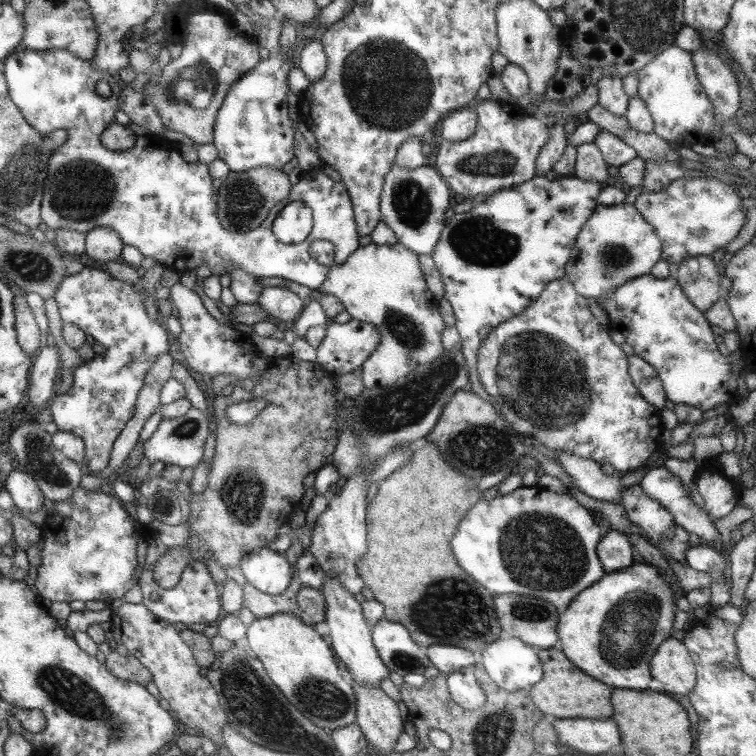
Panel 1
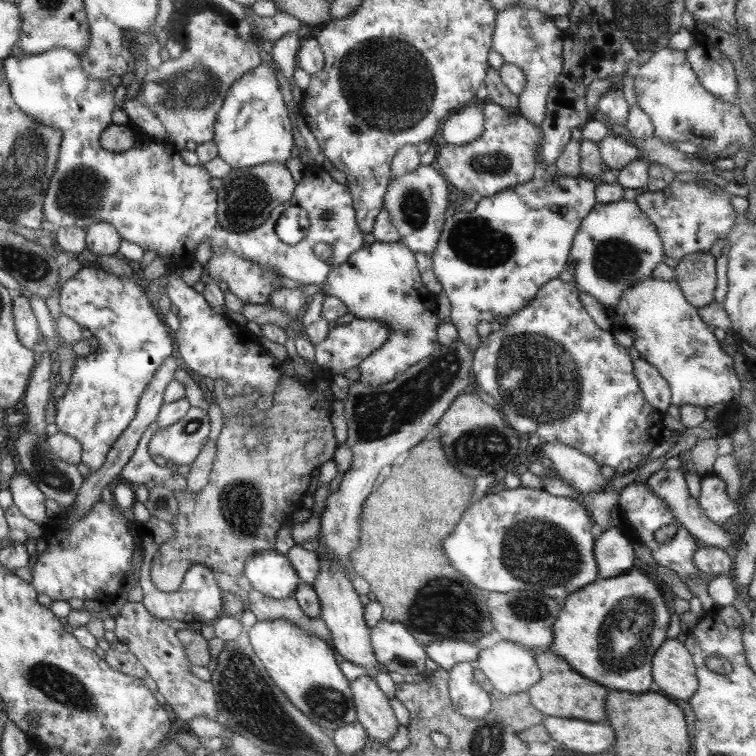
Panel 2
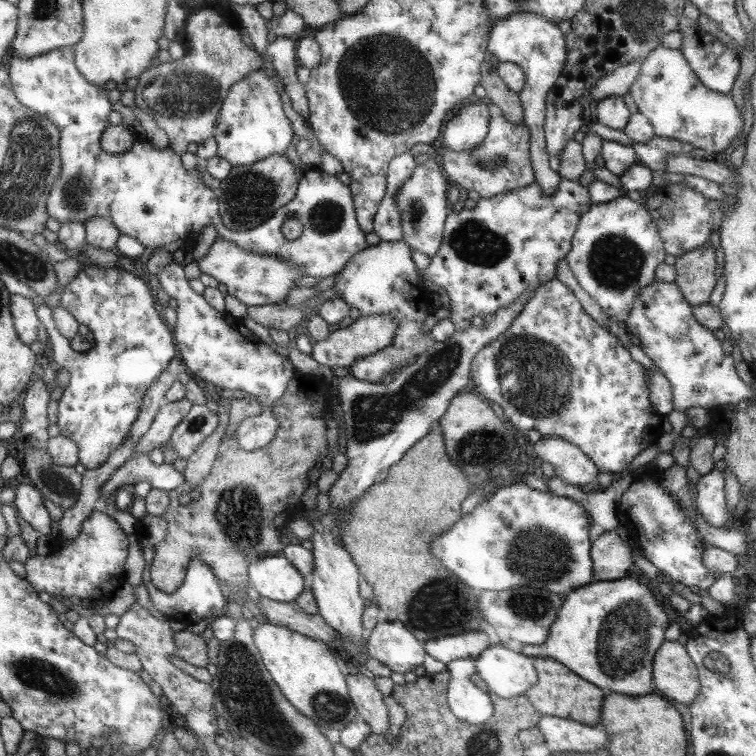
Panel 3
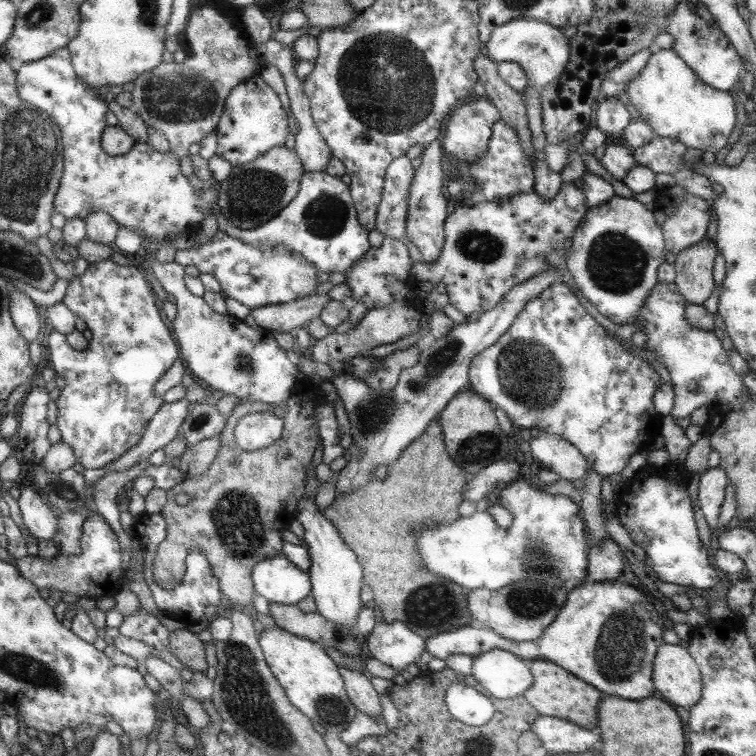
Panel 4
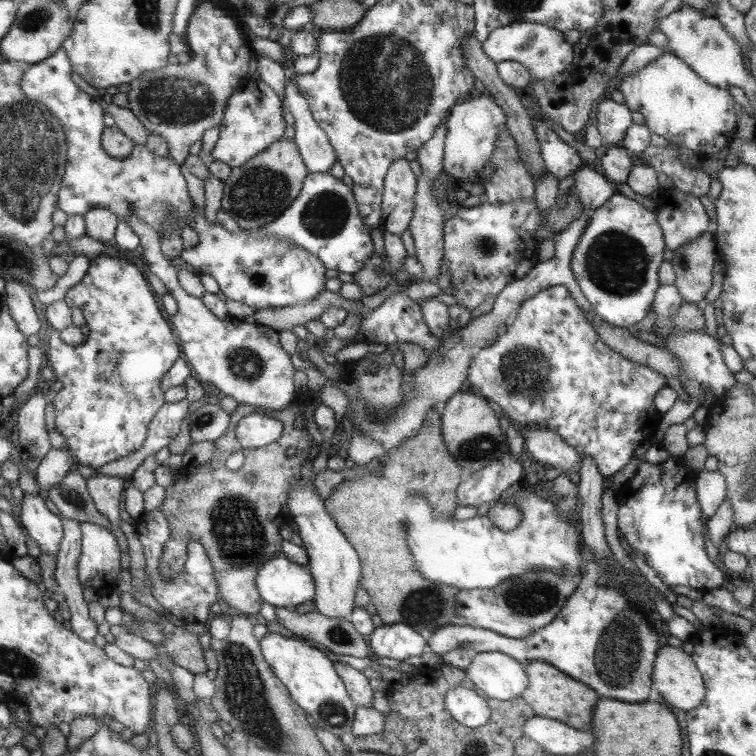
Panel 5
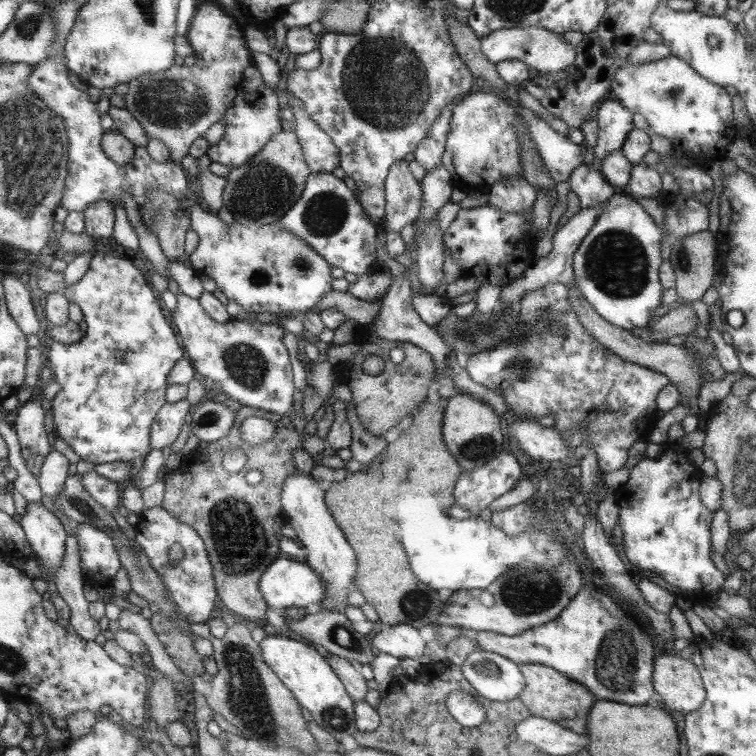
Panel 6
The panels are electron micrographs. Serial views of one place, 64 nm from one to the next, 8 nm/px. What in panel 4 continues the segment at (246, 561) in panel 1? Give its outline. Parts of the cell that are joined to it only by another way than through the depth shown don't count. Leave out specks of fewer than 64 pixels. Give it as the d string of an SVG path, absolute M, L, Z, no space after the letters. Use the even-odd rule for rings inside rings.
M274 557L253 570L253 584L258 594L274 604L298 604L313 594L312 579L288 558Z

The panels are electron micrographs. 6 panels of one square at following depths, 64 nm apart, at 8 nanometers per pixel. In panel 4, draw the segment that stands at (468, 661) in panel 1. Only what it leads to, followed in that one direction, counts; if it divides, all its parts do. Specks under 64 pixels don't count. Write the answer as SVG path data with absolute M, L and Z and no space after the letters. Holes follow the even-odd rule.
M599 581L579 585L568 592L566 599L552 624L543 630L538 640L511 643L492 630L464 626L427 638L426 651L441 663L454 654L477 657L493 648L501 648L524 660L546 660L560 665L605 695L626 700L650 697L655 685L652 682L652 662L654 654L664 644L665 619L656 612L650 603L651 598L632 584Z

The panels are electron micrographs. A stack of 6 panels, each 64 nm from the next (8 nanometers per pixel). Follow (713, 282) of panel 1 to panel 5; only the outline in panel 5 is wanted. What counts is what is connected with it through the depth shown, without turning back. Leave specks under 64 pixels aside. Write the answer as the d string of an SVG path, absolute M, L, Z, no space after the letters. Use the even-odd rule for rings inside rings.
M706 231L696 240L683 244L673 251L673 259L670 261L675 270L675 285L686 303L703 305L708 300L708 294L712 286L712 266L716 262L716 252L712 254L712 235Z

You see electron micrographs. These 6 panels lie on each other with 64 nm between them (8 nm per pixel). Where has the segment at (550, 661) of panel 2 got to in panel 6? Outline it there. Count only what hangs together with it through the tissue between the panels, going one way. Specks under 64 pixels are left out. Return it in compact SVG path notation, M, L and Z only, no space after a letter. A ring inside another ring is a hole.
M520 664L520 672L525 676L524 690L518 697L530 709L532 716L539 716L548 720L557 721L564 728L569 728L581 735L589 730L589 712L596 703L597 697L585 685L570 680L554 668L542 664Z

